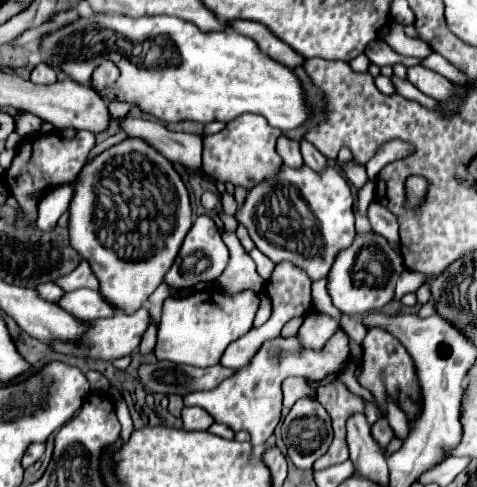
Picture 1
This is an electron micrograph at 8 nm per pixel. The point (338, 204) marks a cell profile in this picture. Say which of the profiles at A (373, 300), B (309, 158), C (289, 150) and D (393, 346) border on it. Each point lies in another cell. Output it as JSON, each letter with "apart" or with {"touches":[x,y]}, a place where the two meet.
{"A":{"touches":[339,251]},"B":{"touches":[315,169]},"C":{"touches":[292,166]},"D":"apart"}

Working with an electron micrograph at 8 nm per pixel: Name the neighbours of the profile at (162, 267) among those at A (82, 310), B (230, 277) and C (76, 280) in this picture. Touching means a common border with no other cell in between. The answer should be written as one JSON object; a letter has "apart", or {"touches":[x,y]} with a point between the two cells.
{"A":{"touches":[105,300]},"B":"apart","C":{"touches":[92,271]}}

